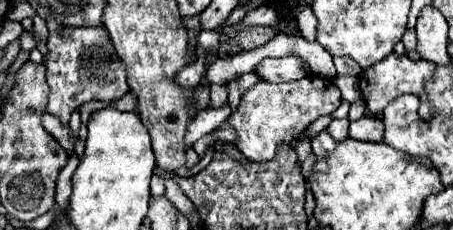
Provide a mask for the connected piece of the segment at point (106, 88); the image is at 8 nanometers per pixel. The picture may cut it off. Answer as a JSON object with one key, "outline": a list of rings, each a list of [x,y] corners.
{"outline":[[[64,27],[62,31],[52,31],[48,33],[46,47],[48,55],[44,59],[44,65],[46,81],[50,85],[50,99],[46,111],[50,115],[56,115],[64,125],[70,121],[70,113],[82,103],[92,99],[116,101],[128,93],[124,63],[116,55],[104,27]]]}

